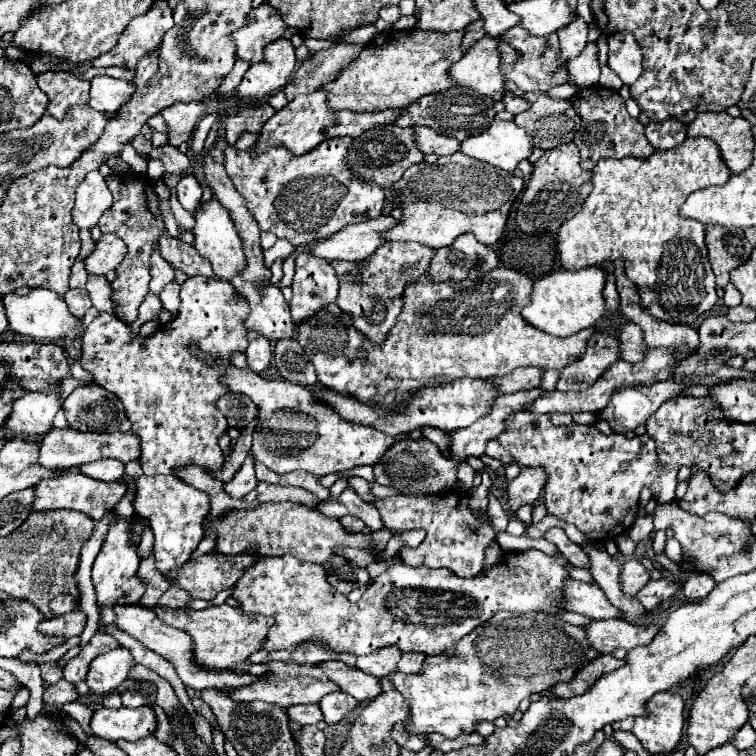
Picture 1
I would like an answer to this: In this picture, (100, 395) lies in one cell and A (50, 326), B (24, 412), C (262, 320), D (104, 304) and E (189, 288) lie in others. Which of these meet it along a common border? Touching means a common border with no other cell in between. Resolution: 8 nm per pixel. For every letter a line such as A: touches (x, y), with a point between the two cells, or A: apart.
A: apart
B: touches (72, 391)
C: apart
D: apart
E: touches (114, 395)

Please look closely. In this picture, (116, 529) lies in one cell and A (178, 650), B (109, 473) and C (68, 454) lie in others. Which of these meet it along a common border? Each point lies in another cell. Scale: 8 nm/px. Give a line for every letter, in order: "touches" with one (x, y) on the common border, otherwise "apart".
A: touches (125, 605)
B: apart
C: apart

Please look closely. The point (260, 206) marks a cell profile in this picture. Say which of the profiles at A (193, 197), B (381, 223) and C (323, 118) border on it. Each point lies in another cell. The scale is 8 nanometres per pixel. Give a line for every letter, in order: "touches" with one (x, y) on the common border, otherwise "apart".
A: apart
B: touches (343, 227)
C: touches (301, 153)

